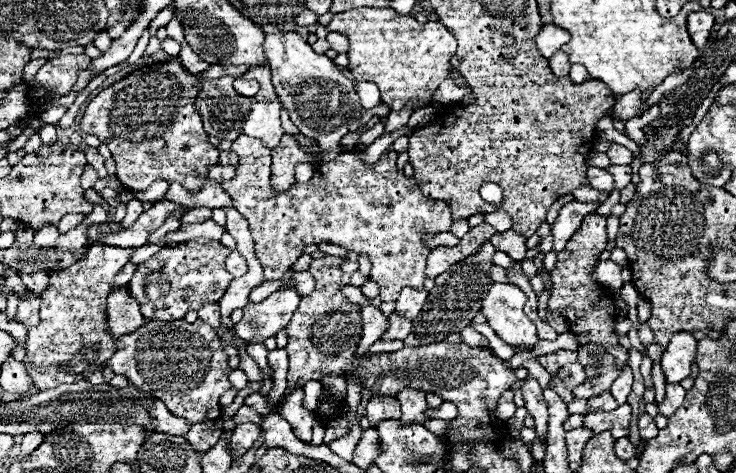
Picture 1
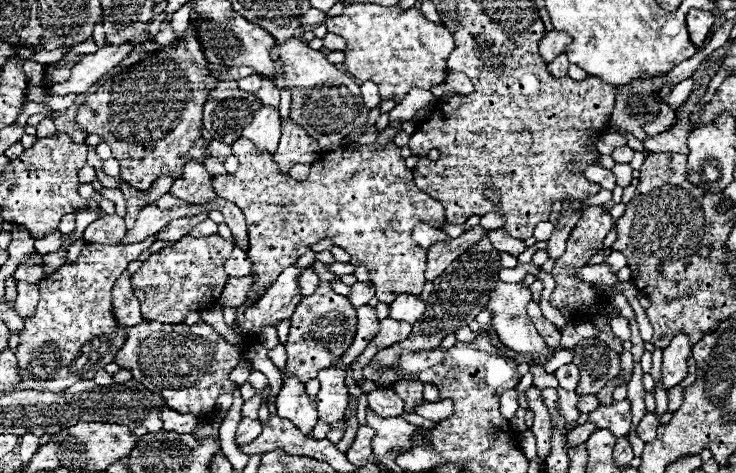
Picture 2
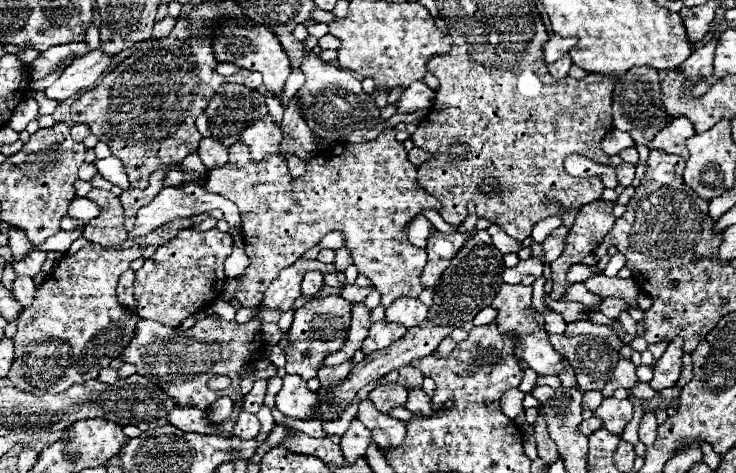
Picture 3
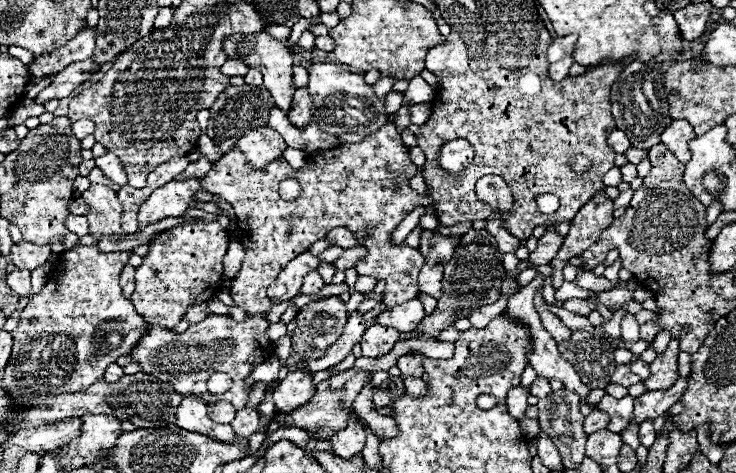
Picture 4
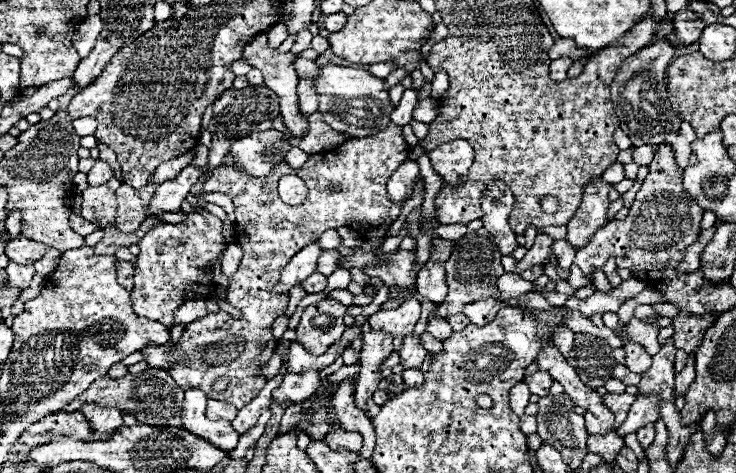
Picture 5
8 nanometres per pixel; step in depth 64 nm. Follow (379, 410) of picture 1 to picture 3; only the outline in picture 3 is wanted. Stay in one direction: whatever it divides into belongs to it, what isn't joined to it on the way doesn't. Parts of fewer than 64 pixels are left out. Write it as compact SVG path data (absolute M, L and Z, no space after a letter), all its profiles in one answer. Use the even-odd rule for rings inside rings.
M390 382L390 384L382 384L382 386L374 388L368 398L374 402L374 406L380 412L386 414L390 408L406 404L406 390L404 390L404 386L400 386L396 382Z

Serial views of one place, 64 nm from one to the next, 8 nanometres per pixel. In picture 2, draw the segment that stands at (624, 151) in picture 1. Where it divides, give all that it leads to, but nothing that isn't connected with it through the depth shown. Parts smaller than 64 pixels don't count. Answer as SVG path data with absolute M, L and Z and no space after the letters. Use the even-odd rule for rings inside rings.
M624 146L624 148L616 148L612 152L612 158L618 162L618 164L630 164L632 158L634 158L634 150L630 146Z

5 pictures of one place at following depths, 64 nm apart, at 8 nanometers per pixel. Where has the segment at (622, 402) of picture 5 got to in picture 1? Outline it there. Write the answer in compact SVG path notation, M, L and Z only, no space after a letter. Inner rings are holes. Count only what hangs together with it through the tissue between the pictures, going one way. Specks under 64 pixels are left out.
M622 404L610 412L590 412L584 418L584 426L592 428L594 434L608 430L614 438L622 438L622 436L628 436L630 418L632 418L630 404Z

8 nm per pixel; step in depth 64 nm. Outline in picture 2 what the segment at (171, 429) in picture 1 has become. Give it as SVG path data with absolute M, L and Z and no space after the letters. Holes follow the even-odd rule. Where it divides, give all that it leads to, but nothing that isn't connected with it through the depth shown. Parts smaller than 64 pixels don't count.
M164 408L162 412L162 420L164 420L164 428L172 428L174 432L194 432L200 426L200 418L194 414L180 414L174 412L170 408Z

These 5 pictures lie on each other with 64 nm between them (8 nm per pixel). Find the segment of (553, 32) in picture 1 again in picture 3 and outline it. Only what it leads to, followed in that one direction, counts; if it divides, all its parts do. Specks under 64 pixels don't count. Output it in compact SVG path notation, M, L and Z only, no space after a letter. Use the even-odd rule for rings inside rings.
M552 34L550 40L544 44L544 60L550 64L550 62L556 62L560 60L566 52L570 52L570 48L578 42L576 36L572 38L562 38L558 34Z

